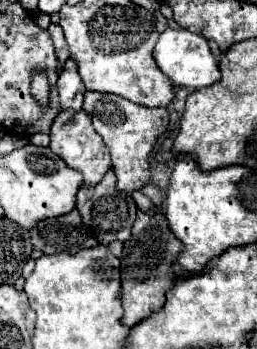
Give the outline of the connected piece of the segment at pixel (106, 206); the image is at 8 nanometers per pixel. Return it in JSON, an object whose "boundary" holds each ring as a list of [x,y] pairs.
{"boundary":[[[112,168],[104,174],[104,178],[98,184],[82,186],[78,194],[80,198],[76,200],[76,208],[82,214],[82,222],[86,222],[86,226],[90,226],[96,232],[94,236],[100,240],[100,244],[108,246],[112,240],[120,240],[120,242],[128,240],[138,208],[136,208],[134,198],[128,192],[120,192],[116,188],[116,174]]]}

